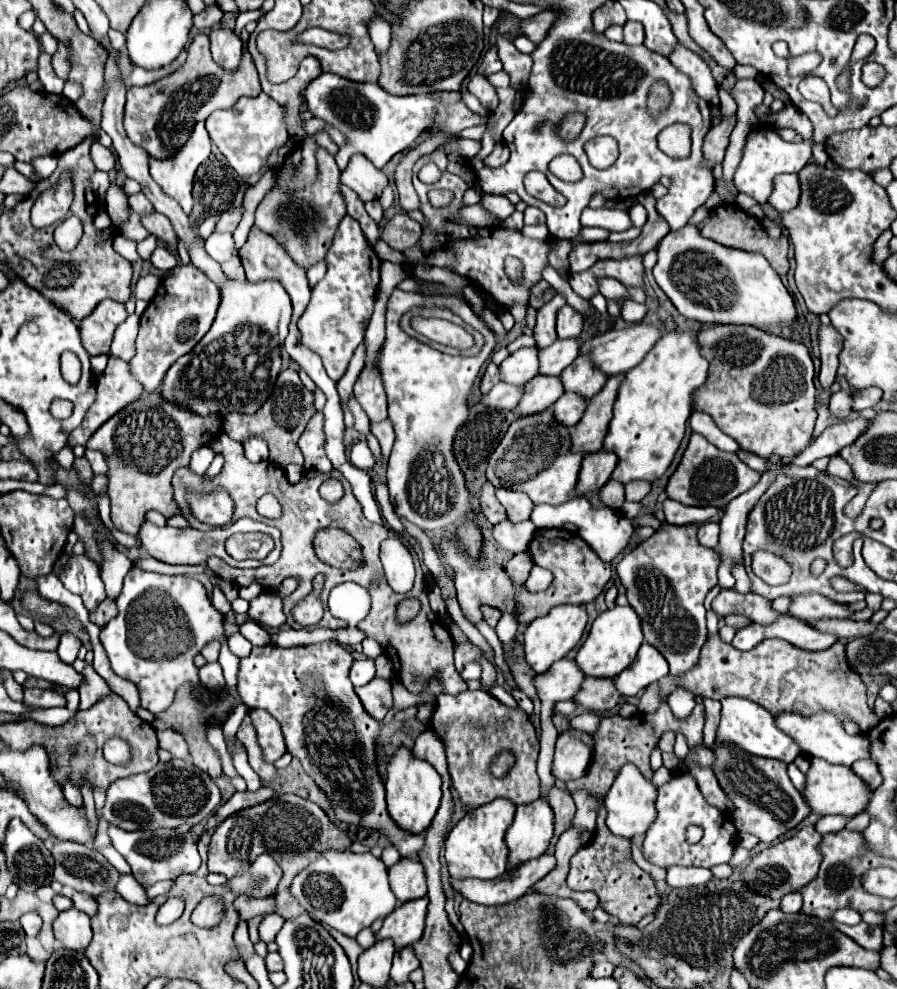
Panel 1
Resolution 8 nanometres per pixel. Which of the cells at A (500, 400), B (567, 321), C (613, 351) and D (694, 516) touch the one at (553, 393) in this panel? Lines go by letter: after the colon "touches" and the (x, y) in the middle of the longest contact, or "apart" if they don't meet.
A: touches (521, 397)
B: apart
C: apart
D: apart

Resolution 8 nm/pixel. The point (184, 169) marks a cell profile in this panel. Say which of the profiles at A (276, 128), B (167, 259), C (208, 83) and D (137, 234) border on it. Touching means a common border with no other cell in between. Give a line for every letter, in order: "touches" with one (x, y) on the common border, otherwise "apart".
A: touches (208, 134)
B: apart
C: touches (180, 147)
D: apart

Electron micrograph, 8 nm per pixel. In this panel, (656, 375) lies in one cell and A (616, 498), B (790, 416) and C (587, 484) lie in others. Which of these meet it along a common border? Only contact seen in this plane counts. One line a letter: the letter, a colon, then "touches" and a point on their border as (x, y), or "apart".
A: touches (617, 480)
B: touches (708, 369)
C: touches (617, 459)

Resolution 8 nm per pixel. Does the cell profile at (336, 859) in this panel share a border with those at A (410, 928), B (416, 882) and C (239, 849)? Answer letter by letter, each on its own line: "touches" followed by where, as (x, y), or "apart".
A: touches (392, 911)
B: touches (391, 888)
C: touches (305, 867)

